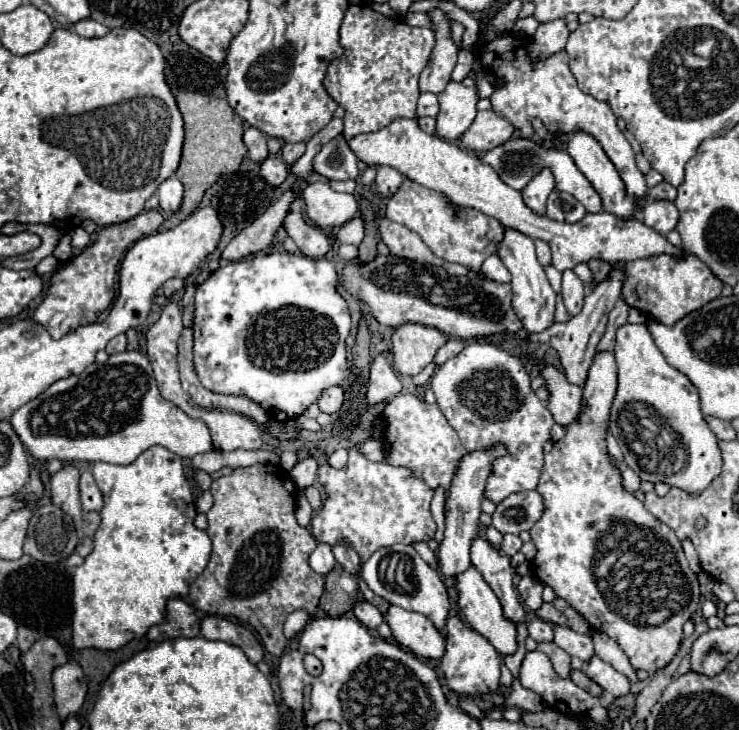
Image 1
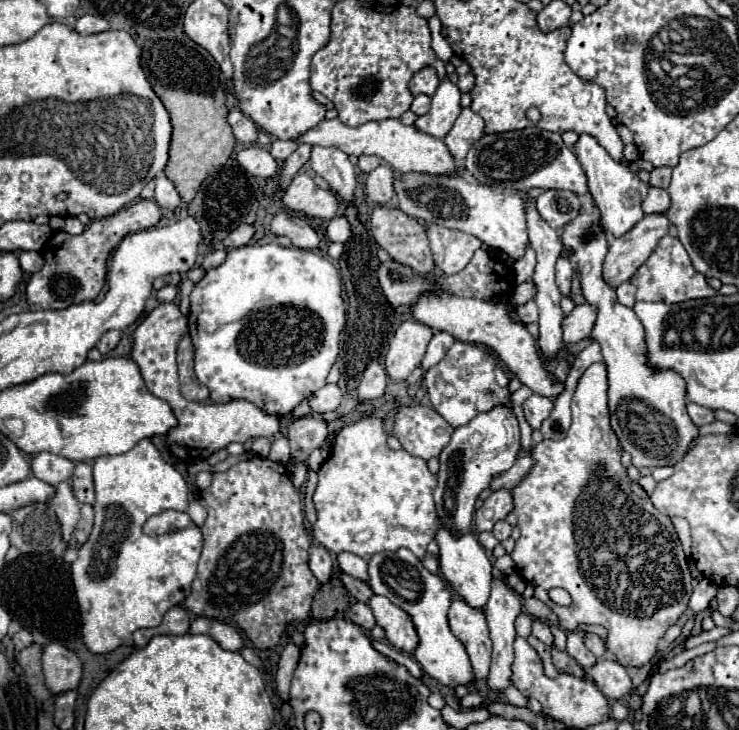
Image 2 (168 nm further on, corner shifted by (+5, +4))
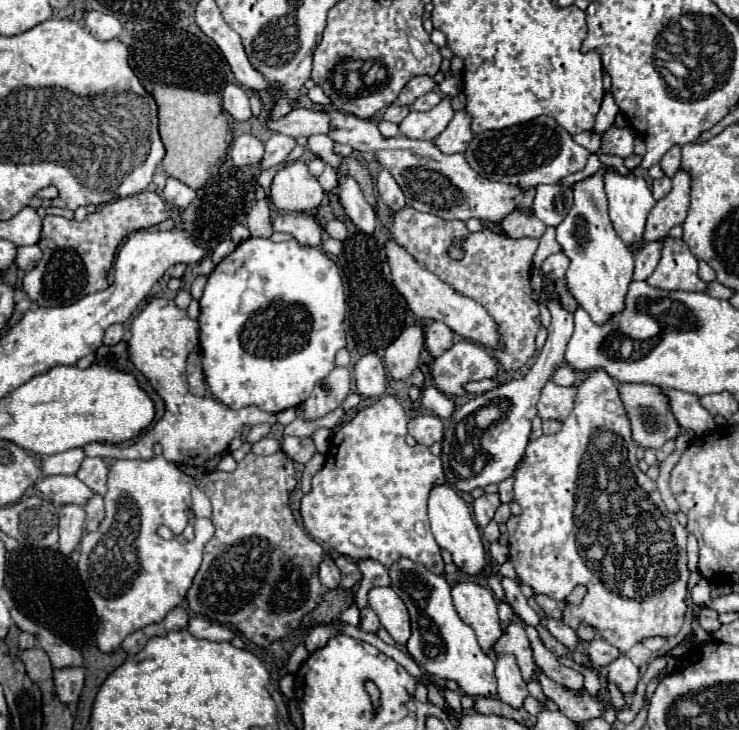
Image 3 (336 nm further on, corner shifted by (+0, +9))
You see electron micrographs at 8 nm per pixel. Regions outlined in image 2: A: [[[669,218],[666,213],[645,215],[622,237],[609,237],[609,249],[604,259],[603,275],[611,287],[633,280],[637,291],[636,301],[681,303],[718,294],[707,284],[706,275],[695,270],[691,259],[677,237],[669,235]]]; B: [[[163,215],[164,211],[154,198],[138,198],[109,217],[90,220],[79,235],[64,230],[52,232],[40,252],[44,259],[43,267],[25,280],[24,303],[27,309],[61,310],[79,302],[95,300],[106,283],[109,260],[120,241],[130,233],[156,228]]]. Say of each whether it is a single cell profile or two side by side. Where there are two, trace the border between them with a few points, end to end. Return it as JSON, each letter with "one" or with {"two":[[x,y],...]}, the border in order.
{"A":{"two":[[668,234],[656,244],[650,255],[634,271],[632,278]]},"B":"one"}

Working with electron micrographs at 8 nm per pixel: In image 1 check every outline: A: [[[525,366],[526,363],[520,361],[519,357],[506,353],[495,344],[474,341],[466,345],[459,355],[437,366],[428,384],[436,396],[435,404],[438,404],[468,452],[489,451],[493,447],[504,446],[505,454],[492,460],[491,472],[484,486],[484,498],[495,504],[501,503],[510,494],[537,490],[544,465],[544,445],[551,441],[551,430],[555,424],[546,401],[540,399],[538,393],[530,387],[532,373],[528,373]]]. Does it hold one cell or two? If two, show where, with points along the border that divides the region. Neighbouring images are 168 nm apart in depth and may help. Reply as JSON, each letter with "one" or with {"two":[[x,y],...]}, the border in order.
{"A":"one"}

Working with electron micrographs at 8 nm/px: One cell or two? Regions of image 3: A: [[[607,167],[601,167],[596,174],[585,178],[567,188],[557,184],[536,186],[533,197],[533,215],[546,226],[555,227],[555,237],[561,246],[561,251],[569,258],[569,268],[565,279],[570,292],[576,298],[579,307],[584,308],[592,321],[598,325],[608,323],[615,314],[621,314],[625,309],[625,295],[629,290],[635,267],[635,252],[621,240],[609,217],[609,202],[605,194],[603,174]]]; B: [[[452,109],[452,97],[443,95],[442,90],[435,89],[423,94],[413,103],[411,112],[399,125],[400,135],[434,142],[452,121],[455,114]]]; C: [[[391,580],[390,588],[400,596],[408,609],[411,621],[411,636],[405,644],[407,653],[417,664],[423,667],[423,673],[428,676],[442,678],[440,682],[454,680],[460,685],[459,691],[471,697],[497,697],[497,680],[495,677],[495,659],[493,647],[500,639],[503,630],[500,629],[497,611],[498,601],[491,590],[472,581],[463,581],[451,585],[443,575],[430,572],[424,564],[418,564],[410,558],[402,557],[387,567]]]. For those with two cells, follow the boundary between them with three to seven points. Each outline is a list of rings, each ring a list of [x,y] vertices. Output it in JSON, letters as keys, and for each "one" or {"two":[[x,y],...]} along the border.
{"A":{"two":[[572,188],[572,204],[563,218],[554,226]]},"B":{"two":[[443,95],[436,105],[426,111],[411,110]]},"C":{"two":[[452,586],[450,594],[455,612],[474,632],[479,647],[493,658]]}}

